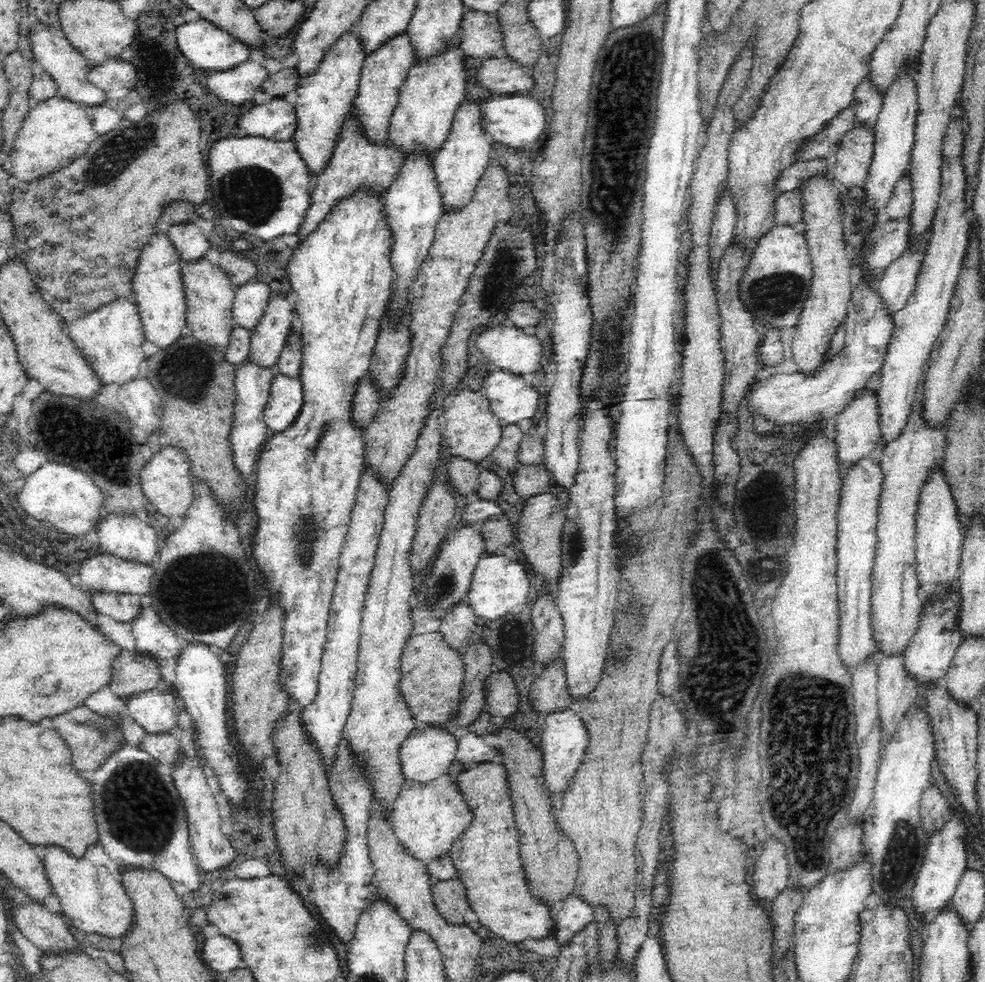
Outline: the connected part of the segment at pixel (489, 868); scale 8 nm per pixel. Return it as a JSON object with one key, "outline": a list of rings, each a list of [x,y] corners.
{"outline":[[[475,763],[459,774],[457,782],[460,792],[464,794],[468,805],[472,807],[474,820],[453,842],[449,853],[458,871],[460,881],[468,889],[467,897],[470,908],[478,916],[482,926],[486,926],[494,934],[502,936],[508,942],[522,942],[525,938],[542,940],[542,938],[555,936],[556,919],[555,915],[550,913],[552,907],[548,906],[542,898],[534,898],[521,863],[520,839],[515,825],[514,801],[510,787],[508,787],[508,770],[503,766],[503,763]]]}

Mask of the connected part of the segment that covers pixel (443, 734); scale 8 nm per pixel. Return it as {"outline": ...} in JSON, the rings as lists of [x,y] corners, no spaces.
{"outline":[[[419,724],[416,729],[410,732],[400,750],[403,778],[428,783],[444,775],[458,754],[458,744],[459,741],[454,738],[452,732],[445,729],[444,724]]]}

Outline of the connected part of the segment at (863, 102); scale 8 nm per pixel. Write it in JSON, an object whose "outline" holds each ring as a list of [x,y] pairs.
{"outline":[[[869,75],[864,77],[864,80],[858,84],[851,105],[854,107],[859,126],[874,126],[876,124],[877,116],[882,110],[883,96],[884,92],[878,90],[878,87],[871,81]]]}

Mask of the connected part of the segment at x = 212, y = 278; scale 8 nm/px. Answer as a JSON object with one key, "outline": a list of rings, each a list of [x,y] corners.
{"outline":[[[207,259],[194,264],[181,260],[184,293],[186,293],[188,333],[199,342],[204,342],[218,350],[230,343],[233,330],[233,306],[236,288],[228,276]]]}

